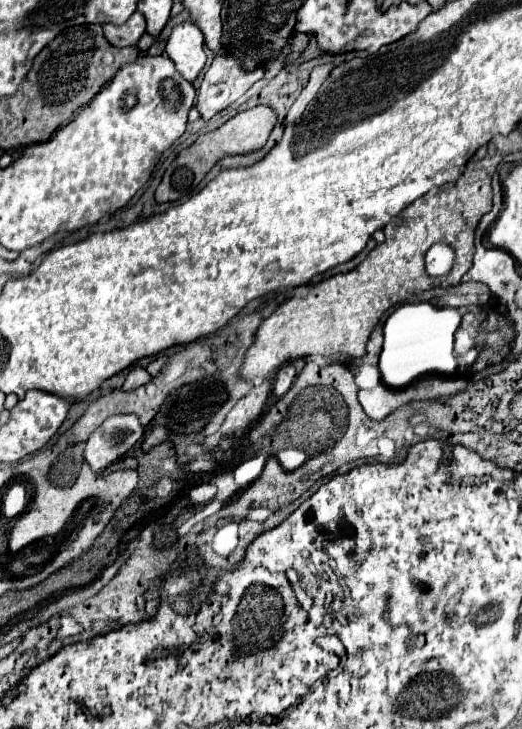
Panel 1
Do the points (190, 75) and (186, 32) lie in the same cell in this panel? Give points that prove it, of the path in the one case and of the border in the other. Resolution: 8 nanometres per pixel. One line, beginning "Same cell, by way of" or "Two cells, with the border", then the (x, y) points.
Same cell, by way of (188, 73)

